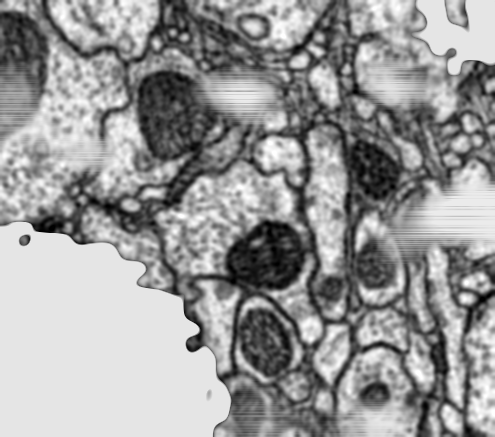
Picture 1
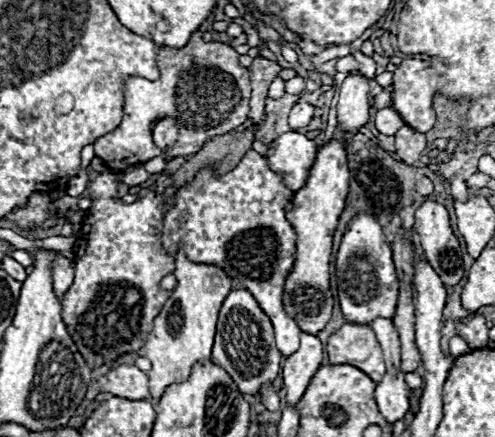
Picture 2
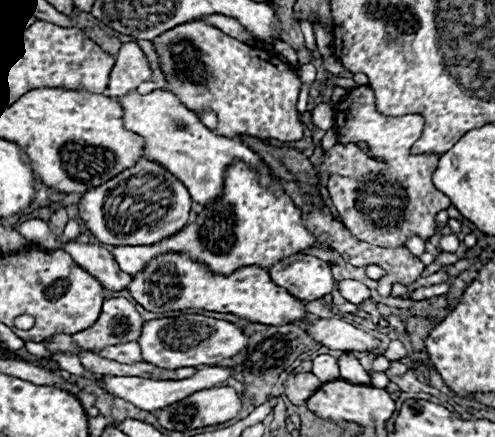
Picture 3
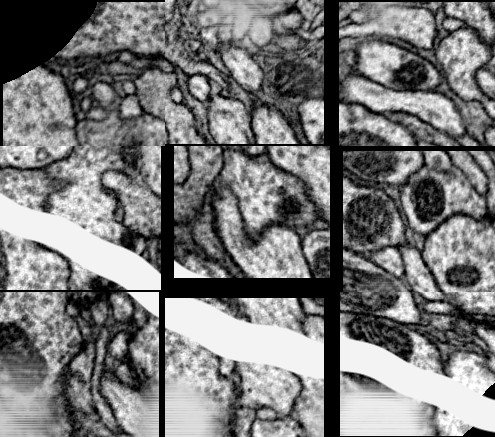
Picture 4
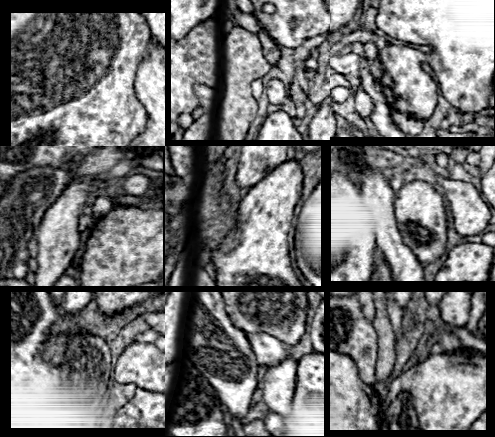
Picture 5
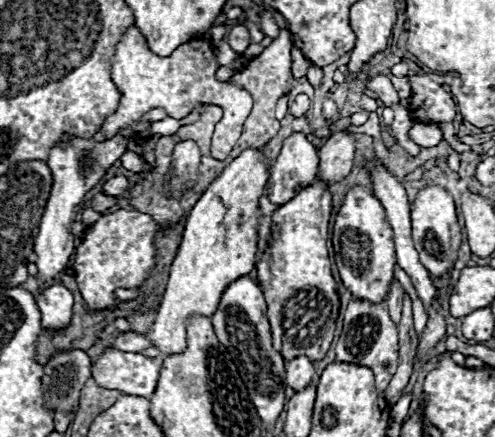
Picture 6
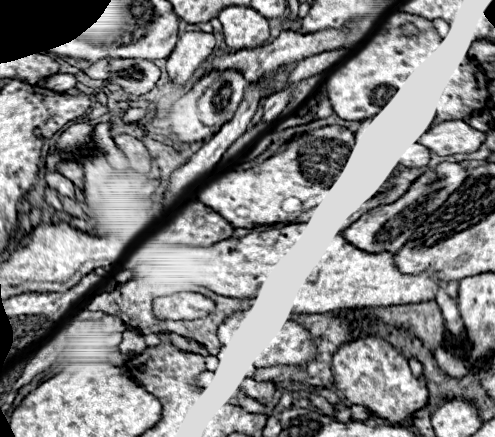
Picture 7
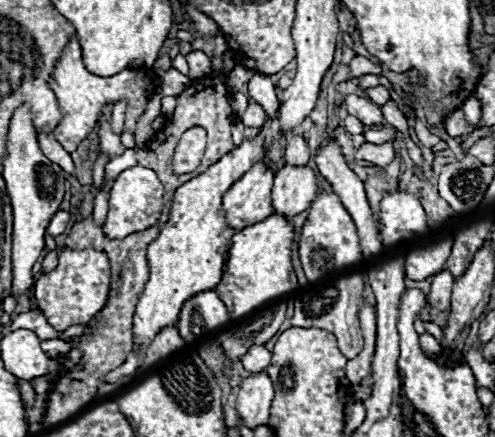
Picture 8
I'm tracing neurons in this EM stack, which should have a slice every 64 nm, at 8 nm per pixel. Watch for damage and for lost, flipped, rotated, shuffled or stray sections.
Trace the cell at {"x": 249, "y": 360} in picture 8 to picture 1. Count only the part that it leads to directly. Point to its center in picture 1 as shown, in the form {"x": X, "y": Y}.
{"x": 243, "y": 225}

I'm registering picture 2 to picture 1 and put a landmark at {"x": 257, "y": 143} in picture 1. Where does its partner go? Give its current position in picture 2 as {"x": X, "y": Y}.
{"x": 275, "y": 138}

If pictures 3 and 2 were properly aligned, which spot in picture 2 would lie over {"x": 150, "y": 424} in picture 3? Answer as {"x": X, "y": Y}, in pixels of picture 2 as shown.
{"x": 459, "y": 288}

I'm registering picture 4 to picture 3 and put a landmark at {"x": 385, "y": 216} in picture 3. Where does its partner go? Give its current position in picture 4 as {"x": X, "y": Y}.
{"x": 143, "y": 139}

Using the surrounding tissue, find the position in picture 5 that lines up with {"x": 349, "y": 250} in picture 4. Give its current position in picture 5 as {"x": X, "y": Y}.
{"x": 230, "y": 303}

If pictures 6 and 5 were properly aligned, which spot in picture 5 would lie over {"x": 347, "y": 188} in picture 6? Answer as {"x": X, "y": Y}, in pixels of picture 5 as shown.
{"x": 314, "y": 171}

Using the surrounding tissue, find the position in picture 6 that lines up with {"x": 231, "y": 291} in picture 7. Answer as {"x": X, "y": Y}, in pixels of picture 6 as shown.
{"x": 221, "y": 175}

